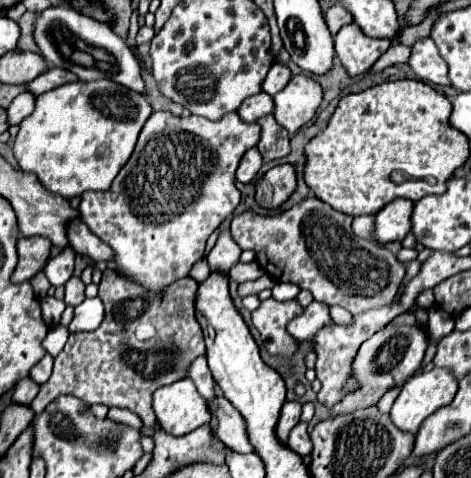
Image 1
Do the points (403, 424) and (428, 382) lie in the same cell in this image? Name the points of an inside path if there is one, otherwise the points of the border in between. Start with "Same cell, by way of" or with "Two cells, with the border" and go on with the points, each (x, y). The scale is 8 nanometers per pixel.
Same cell, by way of (416, 392)

